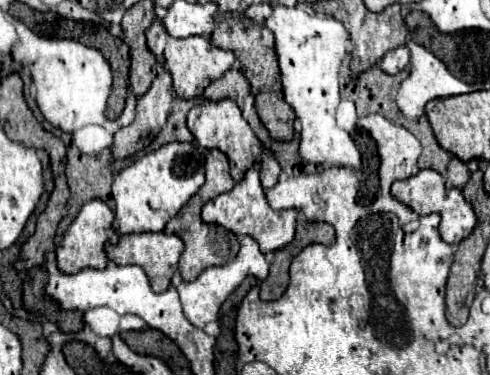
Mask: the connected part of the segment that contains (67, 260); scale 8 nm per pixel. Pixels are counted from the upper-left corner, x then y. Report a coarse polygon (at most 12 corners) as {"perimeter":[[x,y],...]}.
{"perimeter":[[88,201],[60,247],[58,269],[78,273],[108,263],[114,213]]}

